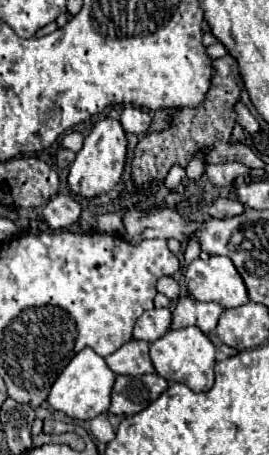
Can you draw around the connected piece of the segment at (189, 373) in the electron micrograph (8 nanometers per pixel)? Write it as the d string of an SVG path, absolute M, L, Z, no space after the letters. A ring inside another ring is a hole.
M188 326L182 330L168 330L162 338L150 344L150 356L156 372L168 382L184 382L194 392L208 392L214 384L216 346L196 326Z

